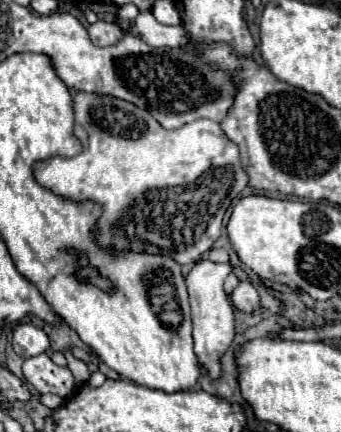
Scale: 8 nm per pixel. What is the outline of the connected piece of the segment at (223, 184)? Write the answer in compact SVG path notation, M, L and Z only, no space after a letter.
M75 93L73 97L73 107L75 107L75 135L81 139L83 143L83 151L79 155L75 155L73 159L65 159L65 157L53 157L49 161L41 161L35 165L35 177L37 181L51 189L55 195L61 195L65 199L71 199L71 201L87 201L87 199L93 199L97 201L101 207L103 207L103 215L99 219L99 237L97 241L107 247L107 249L131 249L131 251L145 251L145 253L157 253L157 255L167 255L171 259L175 259L179 265L185 265L185 267L191 267L195 265L203 253L207 253L213 243L219 239L219 233L221 233L221 221L223 221L223 215L227 211L227 207L231 205L231 201L247 187L249 183L249 177L247 177L247 171L243 169L241 161L239 161L239 147L233 143L233 141L227 141L223 129L219 123L211 121L211 119L197 119L189 125L183 125L181 129L163 129L155 117L151 117L151 113L147 113L145 109L139 109L137 105L133 103L127 103L123 99L117 99L117 97L109 97L109 95L95 95L95 93Z

